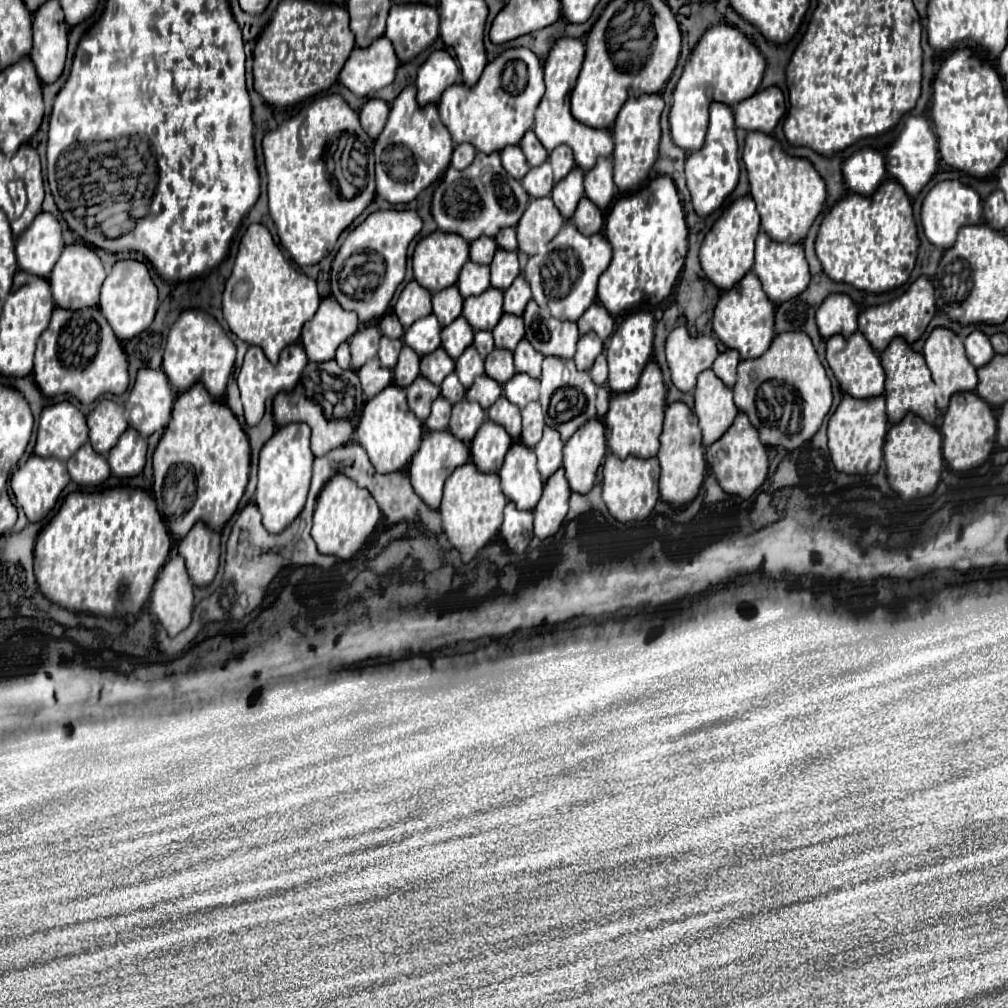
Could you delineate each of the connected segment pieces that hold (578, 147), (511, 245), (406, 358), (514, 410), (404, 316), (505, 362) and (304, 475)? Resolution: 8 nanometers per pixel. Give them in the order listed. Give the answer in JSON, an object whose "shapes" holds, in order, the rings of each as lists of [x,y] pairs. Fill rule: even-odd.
{"shapes":[[[[563,37],[553,45],[553,49],[551,49],[547,61],[545,61],[545,87],[547,87],[547,91],[543,95],[543,101],[537,107],[533,133],[537,135],[537,139],[541,141],[541,145],[549,153],[555,147],[563,145],[563,143],[569,145],[573,149],[577,167],[583,173],[587,173],[595,165],[595,161],[599,157],[611,157],[611,153],[613,153],[613,137],[611,137],[609,129],[593,129],[593,127],[587,127],[587,125],[579,123],[569,111],[569,93],[575,87],[577,75],[579,75],[581,65],[583,65],[583,57],[585,57],[585,45],[583,45],[581,39]]],[[[507,227],[505,231],[499,231],[495,241],[505,251],[517,251],[517,237],[515,237],[515,229],[513,227]]],[[[403,347],[401,355],[399,355],[399,363],[393,369],[393,381],[397,387],[409,387],[417,377],[419,377],[419,361],[421,357],[411,349],[411,347]]],[[[501,395],[493,403],[493,407],[487,411],[487,415],[489,415],[491,421],[499,423],[513,437],[513,441],[517,443],[517,439],[521,437],[521,409],[517,405],[509,403],[505,399],[505,395]]],[[[411,281],[399,295],[399,301],[395,303],[395,313],[405,329],[411,327],[417,319],[431,313],[431,293],[425,291],[417,281]]],[[[495,349],[495,351],[485,359],[485,375],[491,377],[491,379],[495,379],[497,383],[505,385],[505,383],[515,375],[513,353],[511,353],[511,351]]],[[[291,423],[289,427],[279,427],[261,449],[255,503],[263,515],[263,525],[269,533],[281,533],[295,521],[295,517],[305,507],[311,481],[311,467],[315,459],[309,449],[309,435],[311,431],[309,427],[305,427],[305,423]]]]}

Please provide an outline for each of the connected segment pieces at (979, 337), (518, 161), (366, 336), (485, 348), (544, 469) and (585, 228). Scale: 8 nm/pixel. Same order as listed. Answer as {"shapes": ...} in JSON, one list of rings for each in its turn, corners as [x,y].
{"shapes":[[[[973,331],[965,339],[965,349],[967,349],[969,363],[973,367],[977,367],[977,369],[985,367],[993,359],[993,355],[995,355],[995,351],[993,351],[993,347],[989,343],[989,337],[985,337],[981,331]]],[[[517,145],[517,147],[505,147],[505,151],[501,151],[501,161],[503,161],[505,171],[507,171],[511,177],[519,179],[519,181],[521,181],[521,179],[527,175],[527,171],[531,169],[519,145]]],[[[365,325],[357,331],[357,335],[353,335],[353,339],[349,339],[349,347],[351,347],[351,369],[357,371],[361,369],[369,359],[373,359],[379,351],[379,339],[381,339],[381,331],[375,325]]],[[[477,331],[475,333],[475,341],[473,341],[473,347],[479,351],[479,355],[485,359],[493,349],[493,335],[489,331]]],[[[545,427],[543,439],[537,443],[535,453],[537,453],[537,469],[543,481],[547,481],[547,477],[561,467],[561,457],[563,457],[563,441],[557,429]]],[[[581,199],[577,205],[577,211],[573,215],[573,225],[583,233],[583,235],[595,235],[603,229],[603,213],[595,203],[589,203],[589,199]]]]}

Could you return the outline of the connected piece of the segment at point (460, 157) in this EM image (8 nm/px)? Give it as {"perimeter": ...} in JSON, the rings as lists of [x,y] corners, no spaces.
{"perimeter":[[[461,143],[461,145],[457,145],[455,151],[453,151],[453,161],[451,161],[451,165],[453,165],[457,171],[463,171],[463,169],[467,169],[467,167],[473,163],[473,157],[475,157],[473,145],[471,145],[471,143]]]}

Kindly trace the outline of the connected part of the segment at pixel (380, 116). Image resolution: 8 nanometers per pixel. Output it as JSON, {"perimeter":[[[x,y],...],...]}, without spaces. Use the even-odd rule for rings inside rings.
{"perimeter":[[[369,99],[363,105],[363,109],[359,111],[359,119],[361,119],[363,129],[367,131],[367,135],[371,139],[377,139],[379,137],[379,133],[385,127],[387,115],[389,115],[389,103],[385,103],[381,99]]]}

